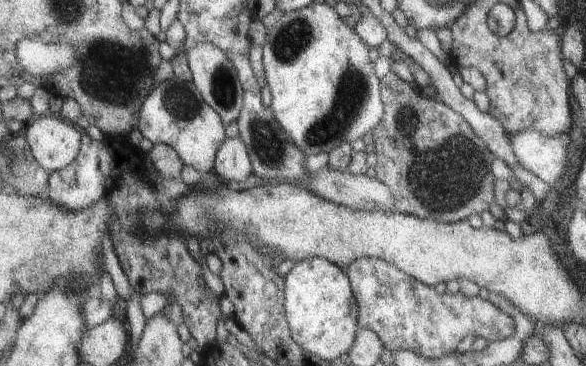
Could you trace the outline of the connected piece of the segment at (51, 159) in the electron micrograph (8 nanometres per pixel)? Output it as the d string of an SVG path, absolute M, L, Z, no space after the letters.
M49 114L35 118L22 129L22 133L29 141L37 162L50 173L63 170L77 158L77 148L81 146L81 134L77 124L62 120L59 114Z

